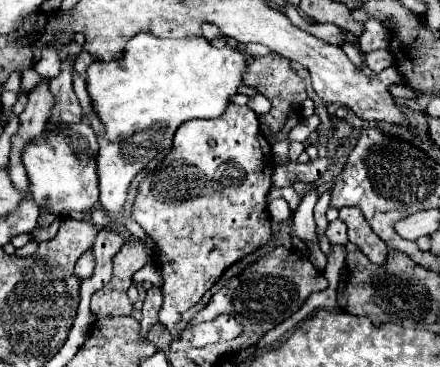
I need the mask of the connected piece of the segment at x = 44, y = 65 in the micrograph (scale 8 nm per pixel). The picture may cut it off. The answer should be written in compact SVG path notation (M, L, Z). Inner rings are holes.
M45 45L43 51L41 51L41 59L35 63L35 71L41 75L41 77L47 77L47 79L53 79L53 75L59 73L59 53L55 49L55 45Z

